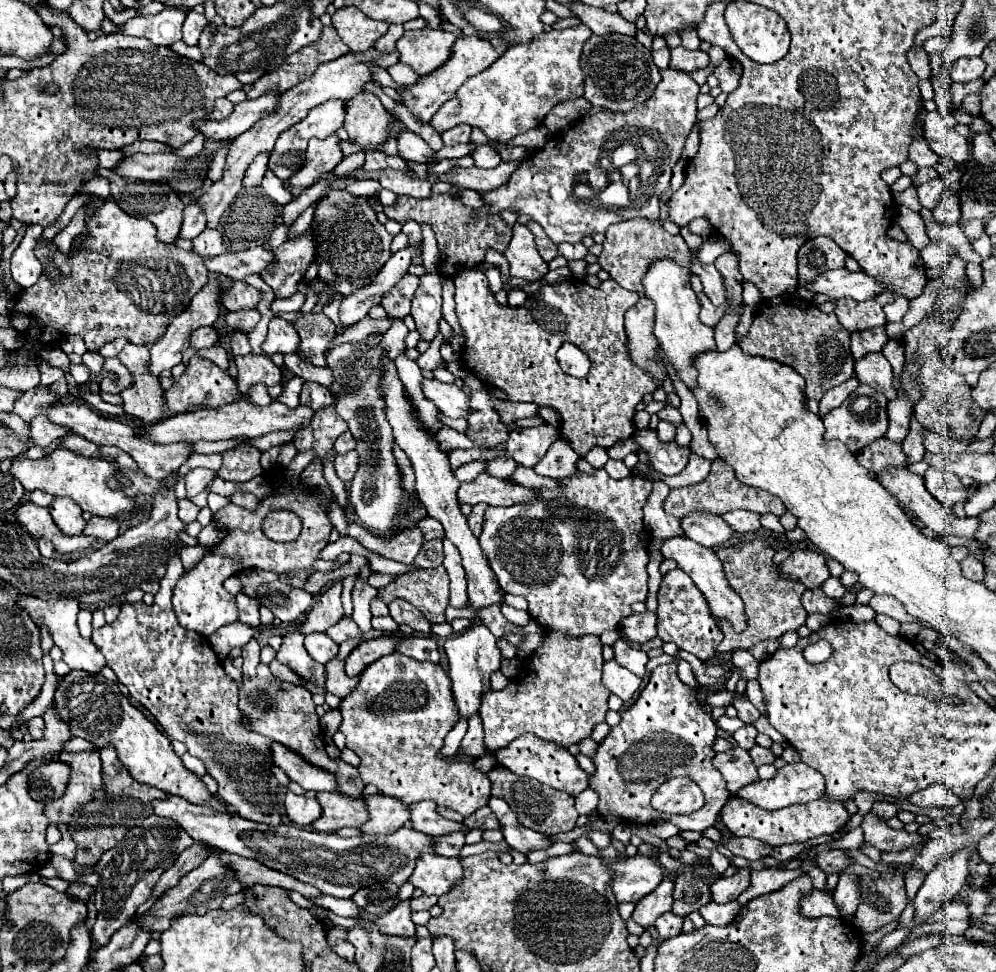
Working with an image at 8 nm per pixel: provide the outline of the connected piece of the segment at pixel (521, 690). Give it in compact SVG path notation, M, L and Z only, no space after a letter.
M548 632L546 642L536 648L530 668L504 690L488 690L482 698L480 716L484 724L486 750L508 746L514 738L532 732L560 746L578 744L588 738L592 726L604 720L610 692L602 686L602 642L598 636L570 638Z

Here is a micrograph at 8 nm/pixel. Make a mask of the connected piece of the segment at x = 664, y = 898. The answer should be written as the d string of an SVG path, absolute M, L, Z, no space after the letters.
M664 878L664 882L660 882L660 886L656 890L652 890L652 894L648 894L640 902L636 902L632 920L636 924L640 924L642 928L648 928L654 924L654 920L660 914L668 912L670 906L672 906L672 880Z

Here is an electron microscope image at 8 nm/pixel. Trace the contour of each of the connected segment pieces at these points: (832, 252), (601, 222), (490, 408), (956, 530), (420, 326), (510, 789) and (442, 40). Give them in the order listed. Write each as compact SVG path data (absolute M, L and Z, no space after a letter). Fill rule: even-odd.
M826 236L808 240L798 252L798 284L808 288L808 282L818 274L824 274L834 268L842 268L846 260L846 252Z
M668 66L668 68L664 68L664 70L662 70L662 80L660 80L660 84L656 86L656 92L652 94L652 98L650 98L650 100L646 100L644 104L636 106L636 110L630 110L630 112L626 112L626 114L614 114L614 112L608 112L608 110L600 110L600 112L588 114L586 118L580 118L580 120L578 120L574 126L570 126L568 130L564 130L564 132L558 132L558 134L550 136L550 138L548 138L548 142L546 142L542 148L538 148L536 152L532 152L532 156L530 156L530 158L526 158L526 160L524 160L524 162L522 162L522 164L520 164L520 166L518 166L518 168L512 172L512 176L510 176L510 182L508 182L508 184L498 186L496 190L488 190L488 192L480 194L480 198L484 200L484 206L482 206L482 208L478 208L478 210L474 210L474 216L476 216L476 218L484 218L484 216L488 216L488 214L500 214L500 212L504 212L504 210L510 210L510 212L514 212L516 216L522 216L522 214L524 214L524 216L528 216L530 220L538 222L538 224L544 228L544 232L548 234L548 238L550 238L554 244L560 244L560 242L570 242L570 244L576 244L576 242L580 242L584 236L592 236L592 234L596 234L596 232L606 232L606 228L608 228L610 224L616 224L616 222L622 222L622 220L630 220L630 218L636 218L636 216L644 216L644 218L656 220L656 218L658 218L658 196L660 196L664 190L668 190L668 188L670 188L670 176L672 176L672 168L674 168L674 166L676 166L676 162L680 160L682 148L684 148L684 144L686 144L686 138L688 138L688 134L690 134L692 126L696 124L696 96L698 96L698 84L696 84L696 82L690 78L690 74L688 74L688 72L682 72L682 70L676 70L676 68L670 68L670 66ZM630 162L634 162L634 164L636 164L636 174L634 174L634 176L632 176L632 172L630 172L630 168L628 168L628 164L630 164ZM610 182L624 182L624 184L628 186L628 194L626 194L624 198L614 198L614 196L612 196L612 192L610 192L610 194L606 194L606 190L604 190L604 188L606 188Z
M466 376L464 384L470 386L470 416L468 416L468 436L476 442L480 442L486 448L494 448L500 442L506 440L508 426L500 422L494 404L490 400L490 394L486 386L476 376Z
M886 468L886 470L880 474L878 482L880 482L900 504L904 504L914 516L918 516L918 518L937 535L962 536L962 538L966 538L966 540L974 540L974 532L976 532L978 524L980 524L978 518L970 518L970 516L958 518L958 516L954 515L953 510L948 510L946 506L940 506L940 502L936 502L936 498L926 490L922 476L908 472L908 468L902 468L902 470L898 470L898 468Z
M438 274L420 276L420 286L412 298L412 318L416 322L416 330L424 340L432 340L438 332L438 320L442 308L442 284Z
M494 766L488 772L488 778L492 782L492 796L508 802L508 806L516 812L516 818L522 826L538 830L542 834L560 834L570 832L574 828L578 812L574 808L574 798L570 794L564 794L562 790L552 790L550 786L536 782L534 778L516 776L504 766Z
M406 30L396 42L400 64L410 66L418 76L430 74L448 60L456 38L456 34L444 30Z

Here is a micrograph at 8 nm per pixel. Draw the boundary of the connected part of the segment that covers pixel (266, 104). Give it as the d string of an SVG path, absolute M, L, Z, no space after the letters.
M268 92L256 100L244 100L236 104L234 112L220 120L206 120L206 122L196 122L196 128L206 136L206 138L236 138L244 130L250 130L260 118L266 118L268 114L276 114L278 104L280 104L280 92Z

